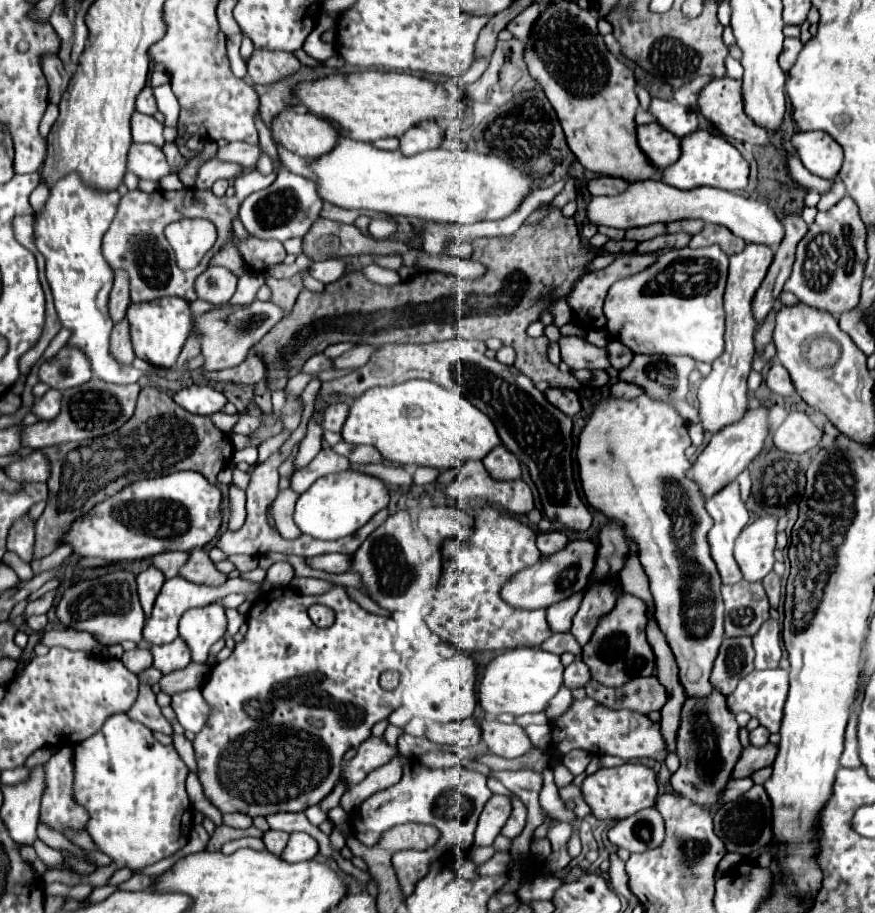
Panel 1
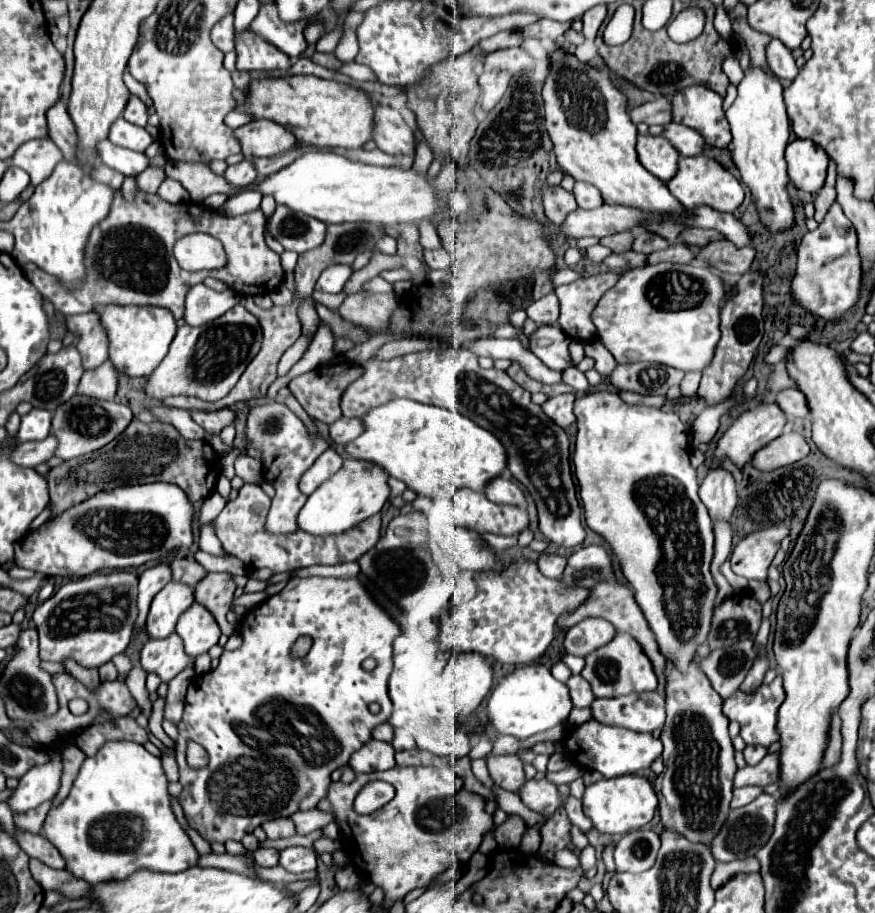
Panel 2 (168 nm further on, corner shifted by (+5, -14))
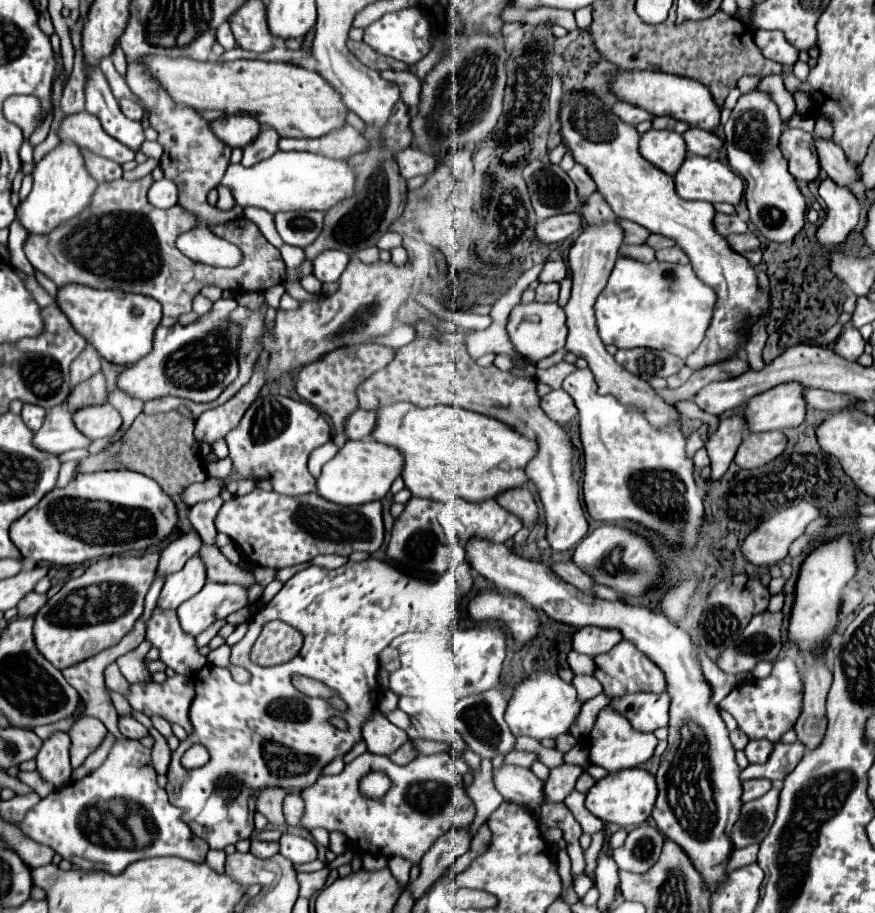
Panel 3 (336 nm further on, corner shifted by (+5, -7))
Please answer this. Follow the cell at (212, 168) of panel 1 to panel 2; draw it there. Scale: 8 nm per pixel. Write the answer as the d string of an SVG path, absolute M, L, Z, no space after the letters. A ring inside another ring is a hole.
M246 159L240 161L240 163L236 163L236 165L230 165L230 167L224 171L222 177L224 177L232 187L236 187L236 189L244 189L244 187L252 185L252 183L258 179L254 167L250 167L250 161L246 161Z

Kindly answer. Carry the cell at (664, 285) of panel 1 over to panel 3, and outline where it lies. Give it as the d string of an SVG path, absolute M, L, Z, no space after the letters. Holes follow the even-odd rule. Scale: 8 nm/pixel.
M618 256L608 284L598 294L594 308L604 344L666 350L686 360L686 356L702 342L710 324L714 300L714 292L694 274L690 264L644 264L628 256Z

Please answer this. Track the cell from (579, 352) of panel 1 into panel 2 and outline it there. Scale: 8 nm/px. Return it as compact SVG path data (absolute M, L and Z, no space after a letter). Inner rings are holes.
M540 325L530 339L530 349L550 369L564 371L572 367L568 343L570 337L562 335L562 329L558 325Z

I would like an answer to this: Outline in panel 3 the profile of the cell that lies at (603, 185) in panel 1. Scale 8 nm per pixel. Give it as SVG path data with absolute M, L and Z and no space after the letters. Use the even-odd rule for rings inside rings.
M574 164L574 168L568 172L568 176L570 176L570 178L572 178L572 182L576 184L580 200L588 198L588 196L596 190L596 184L594 184L592 176L588 174L588 170L586 170L582 164Z

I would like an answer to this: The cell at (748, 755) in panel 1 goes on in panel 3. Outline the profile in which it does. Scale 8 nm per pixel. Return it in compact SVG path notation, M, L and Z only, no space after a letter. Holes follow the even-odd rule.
M792 742L792 744L776 744L774 752L770 754L770 760L766 764L750 764L746 770L742 770L740 778L750 780L750 778L768 778L768 780L784 780L786 774L790 774L798 760L804 756L806 748L802 742Z

